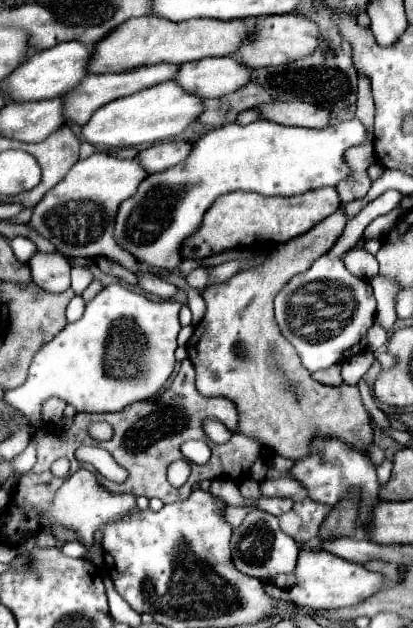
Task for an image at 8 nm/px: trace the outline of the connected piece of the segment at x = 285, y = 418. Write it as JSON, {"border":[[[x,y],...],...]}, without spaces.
{"border":[[[344,207],[338,209],[338,213],[330,215],[316,227],[312,227],[308,233],[298,235],[296,239],[290,239],[288,243],[272,247],[268,255],[268,263],[262,263],[258,267],[250,267],[244,271],[238,271],[228,283],[208,287],[204,293],[206,301],[206,315],[196,327],[196,335],[190,337],[186,343],[188,359],[196,367],[196,381],[198,391],[206,397],[228,397],[236,403],[238,415],[240,415],[240,431],[244,435],[250,435],[268,447],[272,447],[278,455],[288,459],[302,459],[310,455],[312,441],[316,437],[320,439],[340,439],[348,447],[368,455],[368,447],[374,443],[374,427],[372,419],[366,413],[358,387],[356,385],[322,385],[312,379],[310,371],[304,369],[300,363],[300,357],[296,355],[296,349],[280,335],[280,327],[276,327],[274,319],[274,297],[278,295],[280,287],[288,283],[294,275],[300,275],[312,267],[312,263],[332,249],[336,239],[342,235],[344,227],[348,223]]]}

